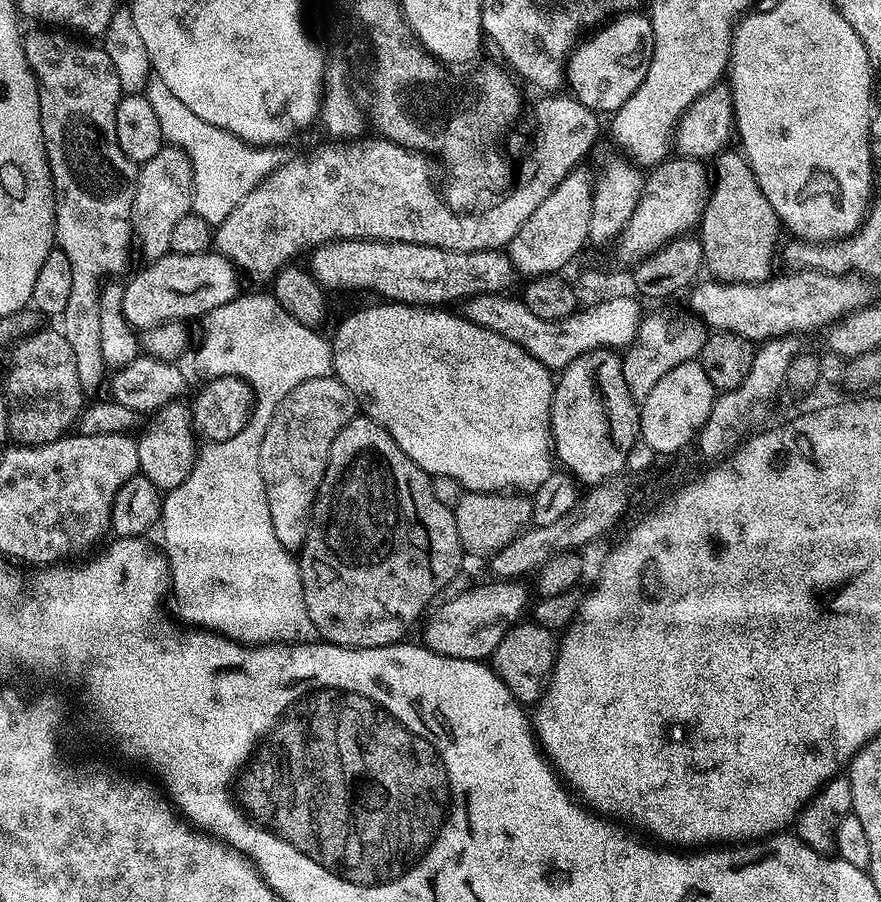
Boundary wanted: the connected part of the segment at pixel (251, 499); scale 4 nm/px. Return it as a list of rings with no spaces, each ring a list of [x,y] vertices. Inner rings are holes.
[[[271,294],[237,295],[236,299],[208,313],[203,324],[206,334],[196,352],[197,366],[208,368],[209,377],[242,378],[252,388],[254,403],[246,426],[242,426],[234,438],[226,438],[226,442],[201,447],[186,482],[163,497],[162,551],[168,558],[168,573],[172,576],[170,596],[176,599],[176,608],[182,619],[189,620],[197,629],[213,632],[238,645],[307,644],[315,641],[318,633],[314,622],[310,622],[310,610],[306,610],[297,557],[284,548],[274,532],[270,502],[266,502],[266,486],[262,482],[260,455],[266,426],[270,426],[270,418],[274,418],[274,410],[278,410],[282,398],[286,398],[290,390],[302,386],[302,382],[310,382],[310,378],[333,375],[332,341],[327,335],[319,336],[316,328],[308,328],[293,316],[288,316]]]

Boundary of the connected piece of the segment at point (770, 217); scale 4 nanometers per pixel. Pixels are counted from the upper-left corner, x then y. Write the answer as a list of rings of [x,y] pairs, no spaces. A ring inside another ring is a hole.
[[[725,150],[715,157],[714,163],[716,163],[716,176],[714,172],[714,179],[710,184],[710,191],[708,199],[704,201],[704,213],[700,215],[700,223],[698,225],[698,239],[700,244],[704,247],[704,263],[707,271],[712,271],[717,281],[725,284],[758,284],[762,280],[769,279],[773,275],[772,272],[772,259],[776,256],[776,239],[779,238],[780,232],[782,233],[782,225],[780,220],[776,216],[774,206],[770,206],[770,202],[766,202],[766,194],[762,194],[762,186],[758,186],[758,182],[754,178],[752,173],[752,167],[748,165],[747,160],[739,151],[731,152],[731,150]]]

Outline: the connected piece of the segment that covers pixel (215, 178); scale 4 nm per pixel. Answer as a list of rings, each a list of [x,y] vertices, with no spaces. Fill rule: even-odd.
[[[155,78],[149,79],[146,95],[154,115],[158,117],[158,126],[162,126],[162,134],[165,141],[173,148],[180,148],[188,156],[192,163],[192,212],[198,215],[210,225],[218,225],[256,189],[272,172],[275,172],[282,164],[282,158],[272,146],[257,146],[247,144],[239,136],[230,134],[218,126],[210,126],[210,122],[202,122],[198,114],[191,112],[177,96],[166,86],[166,82]]]

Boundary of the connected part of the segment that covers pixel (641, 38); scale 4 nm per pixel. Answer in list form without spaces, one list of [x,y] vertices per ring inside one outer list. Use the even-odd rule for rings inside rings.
[[[631,12],[615,17],[569,53],[565,65],[567,87],[570,86],[576,100],[598,114],[615,113],[645,80],[653,54],[653,28],[651,19],[640,14]]]

